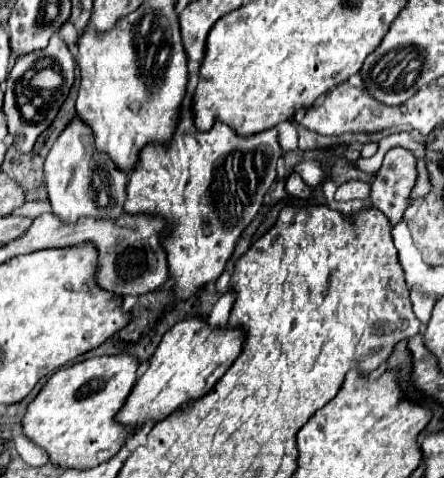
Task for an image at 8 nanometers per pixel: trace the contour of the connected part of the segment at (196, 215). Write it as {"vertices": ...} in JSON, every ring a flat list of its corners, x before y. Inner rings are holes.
{"vertices":[[183,107,175,133,167,145,145,145,139,153,139,165,129,173,125,211,153,213,169,221,169,235,163,237,163,247,169,261,169,277,175,281,175,295,179,299,193,297,205,283,217,281,223,273,235,243,245,227,255,219,263,205,265,193,275,183,275,165,283,155,277,141,277,127,251,137,237,135,229,125,217,121,209,131,199,131,193,125,191,107]]}

